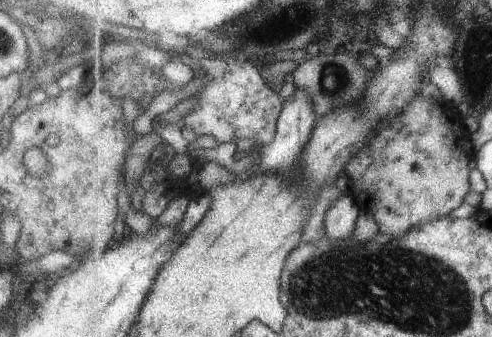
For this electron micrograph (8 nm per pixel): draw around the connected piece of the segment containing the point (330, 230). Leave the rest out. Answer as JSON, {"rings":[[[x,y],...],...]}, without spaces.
{"rings":[[[354,194],[342,195],[327,211],[327,234],[333,239],[352,237],[360,210],[361,203]]]}

